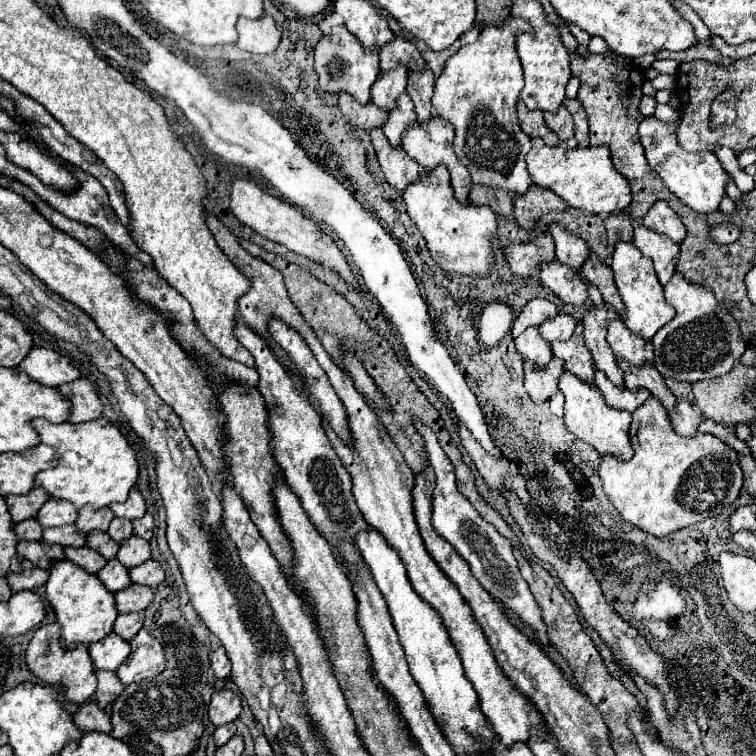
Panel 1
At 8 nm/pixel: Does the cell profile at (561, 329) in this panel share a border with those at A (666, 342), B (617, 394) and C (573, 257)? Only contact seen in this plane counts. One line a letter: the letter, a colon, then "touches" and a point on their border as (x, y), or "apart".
A: apart
B: apart
C: apart

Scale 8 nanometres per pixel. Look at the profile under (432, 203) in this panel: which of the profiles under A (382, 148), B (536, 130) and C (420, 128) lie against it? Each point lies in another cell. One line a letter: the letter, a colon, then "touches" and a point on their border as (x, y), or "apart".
A: touches (411, 181)
B: apart
C: touches (450, 181)

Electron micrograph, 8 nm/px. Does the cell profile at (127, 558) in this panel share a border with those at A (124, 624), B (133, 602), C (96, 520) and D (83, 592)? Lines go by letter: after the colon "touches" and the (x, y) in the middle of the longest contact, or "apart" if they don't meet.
A: apart
B: apart
C: apart
D: apart

